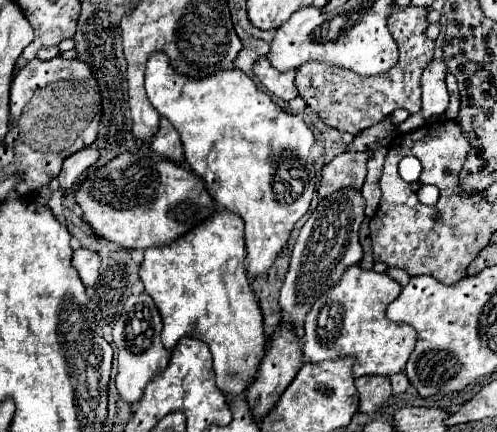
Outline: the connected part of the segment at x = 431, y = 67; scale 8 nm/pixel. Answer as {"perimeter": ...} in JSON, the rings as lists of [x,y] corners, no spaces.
{"perimeter":[[[433,60],[427,64],[421,76],[423,90],[423,108],[421,114],[425,122],[431,122],[435,116],[441,116],[449,106],[449,92],[445,88],[447,66],[443,60]]]}

